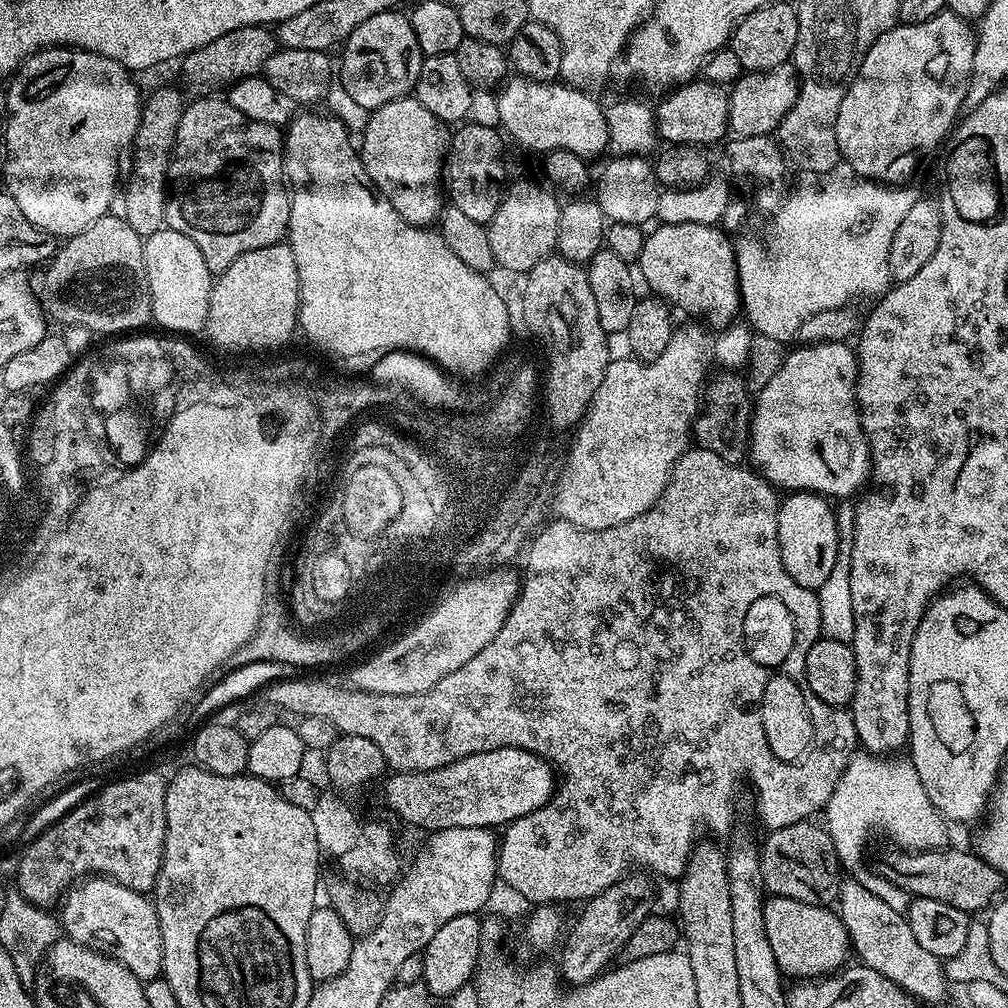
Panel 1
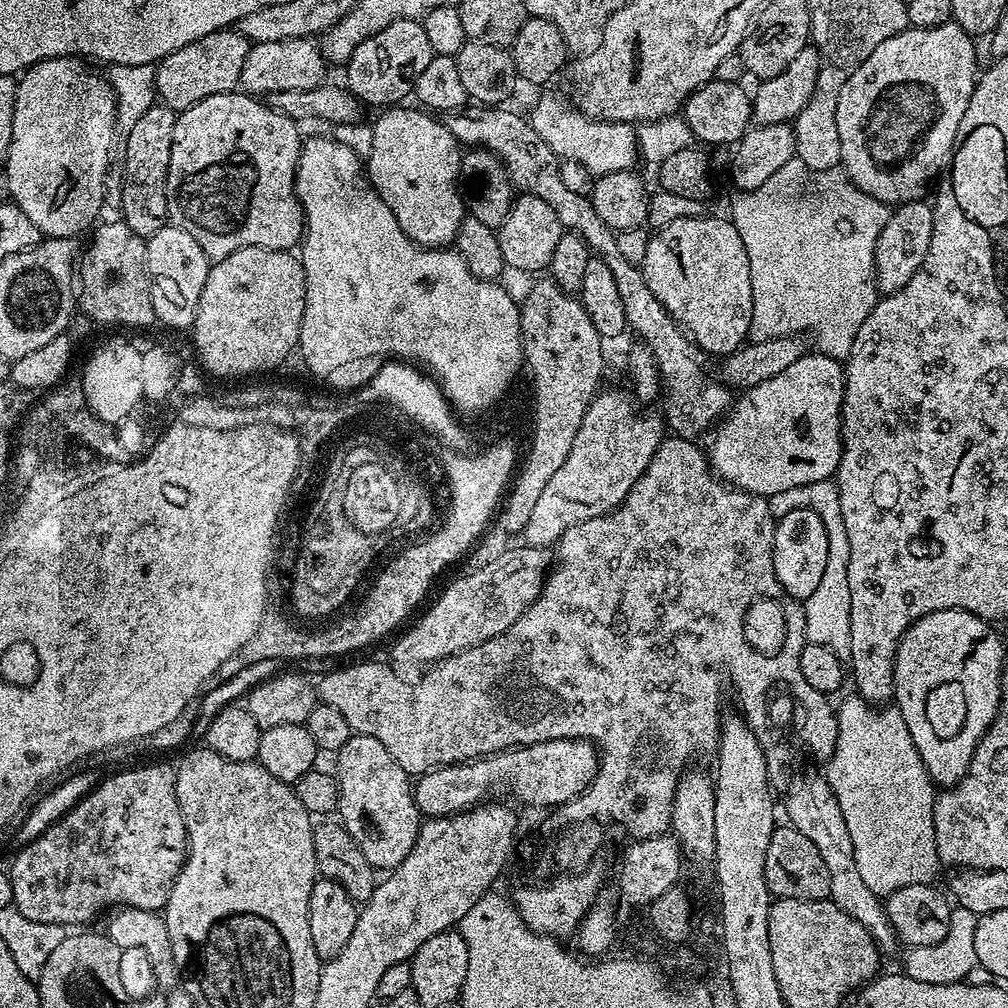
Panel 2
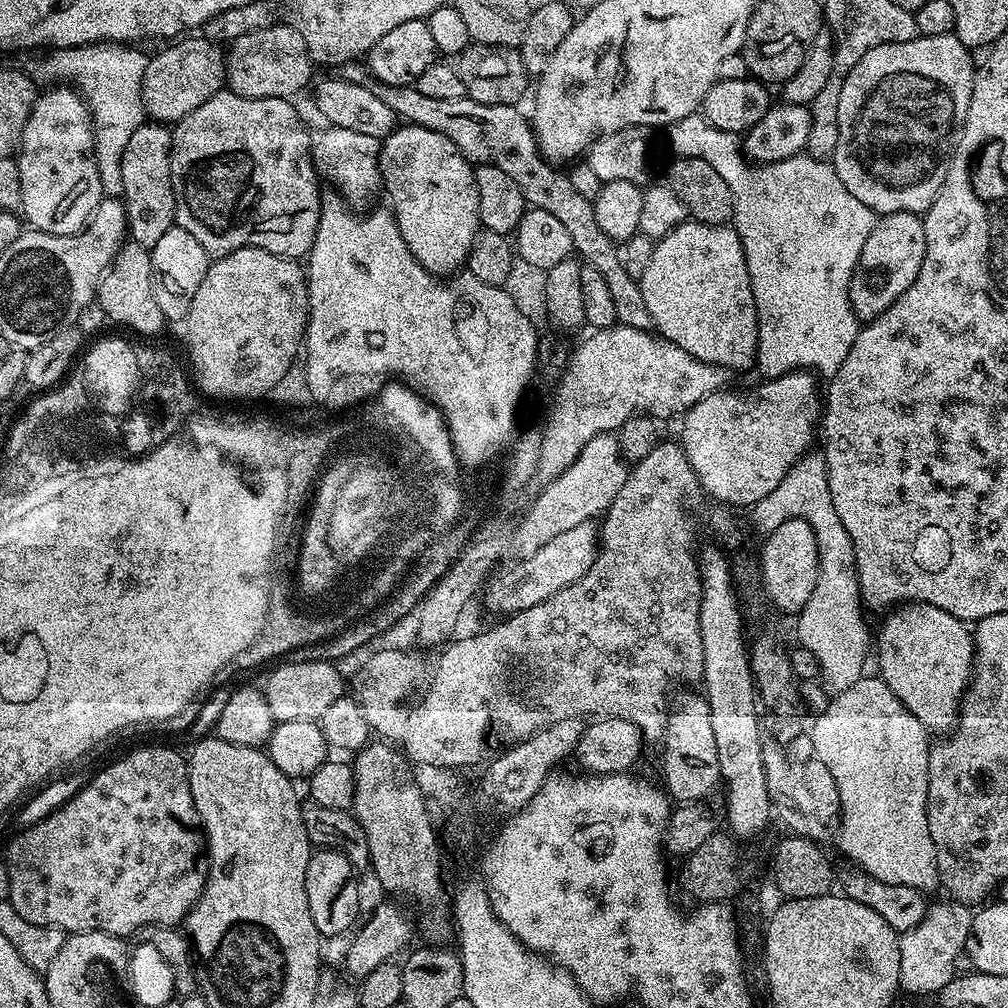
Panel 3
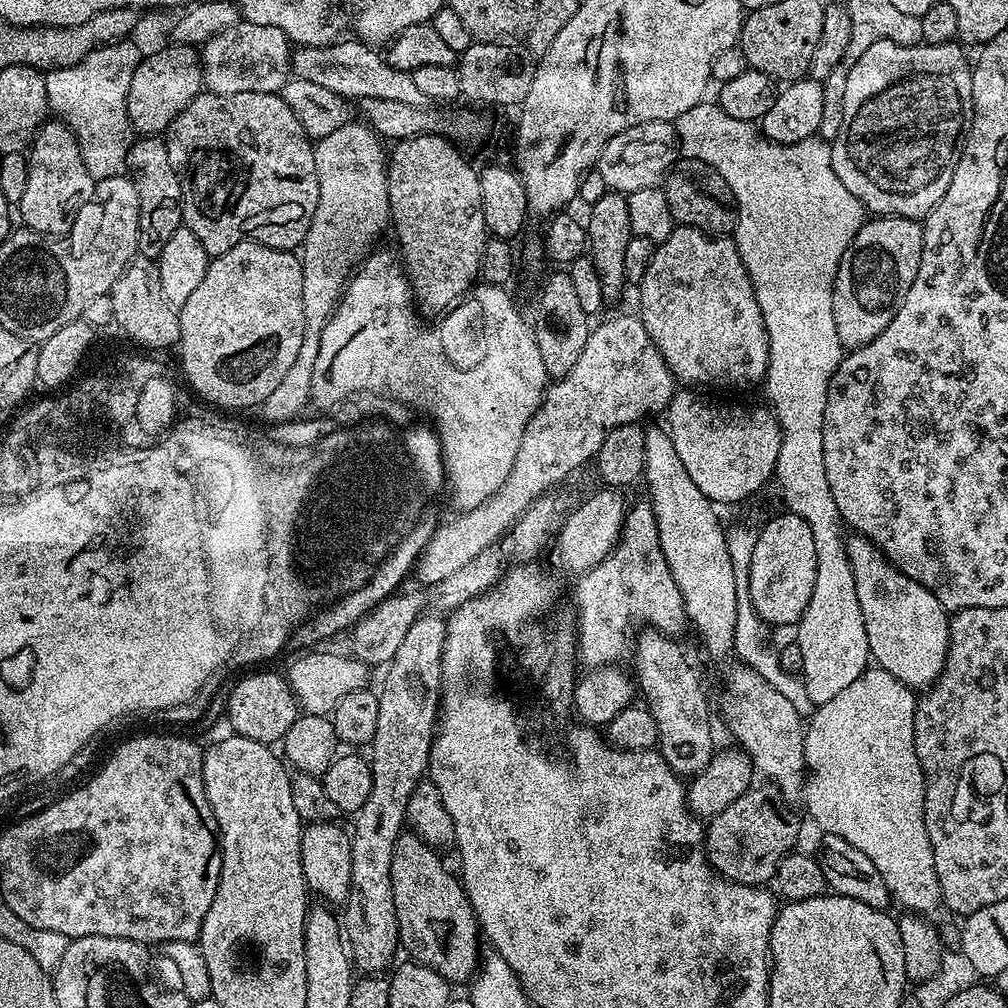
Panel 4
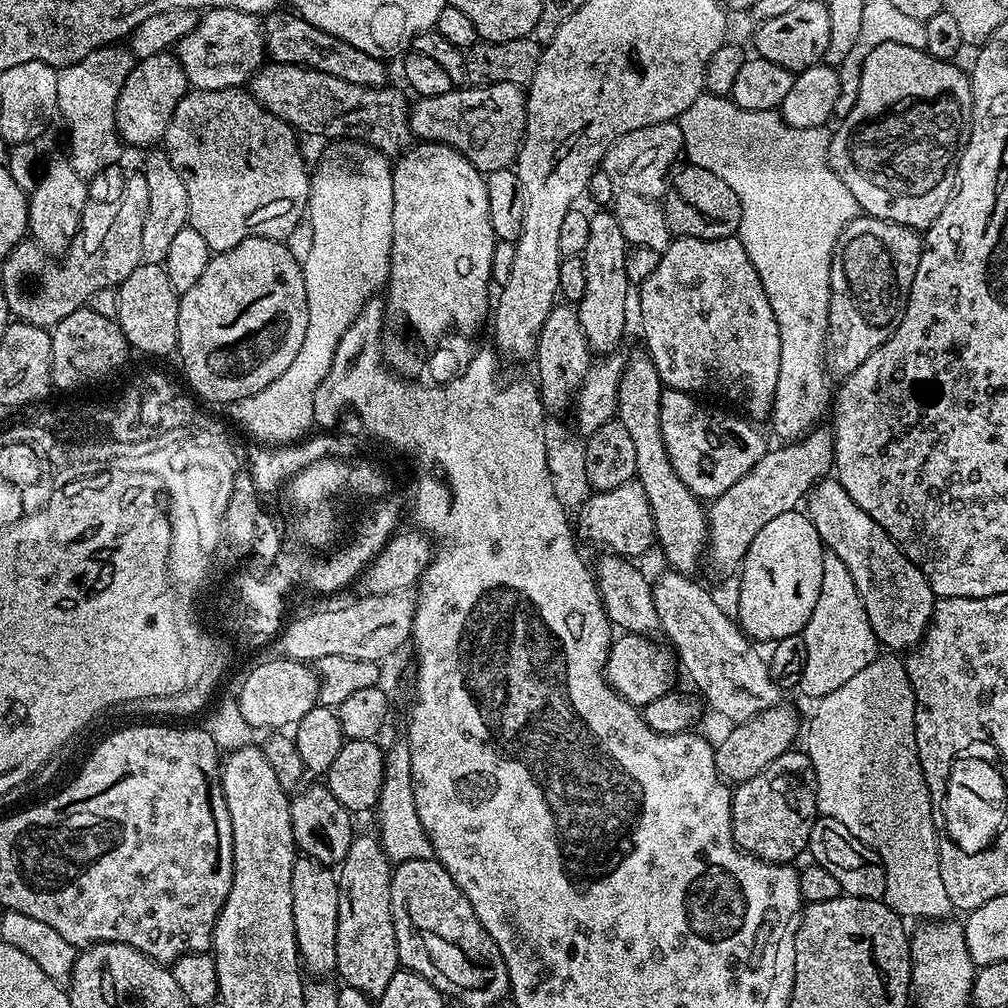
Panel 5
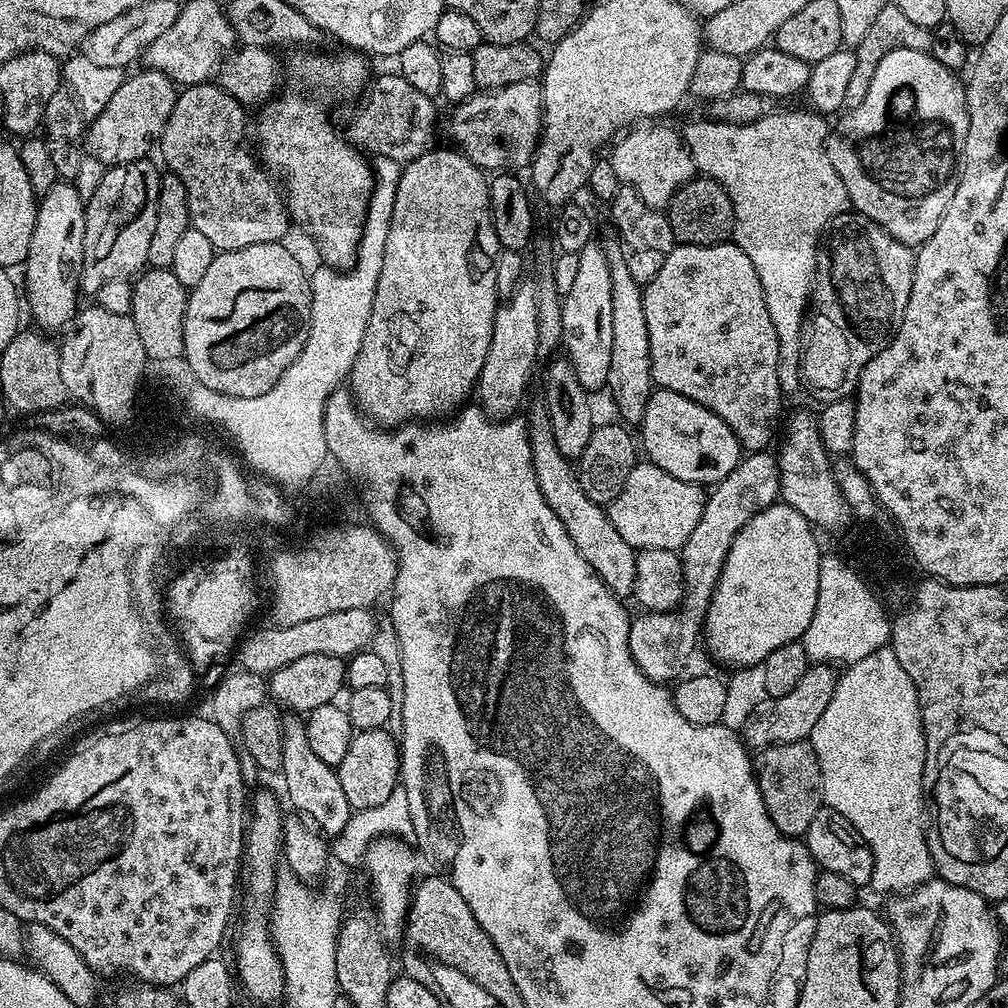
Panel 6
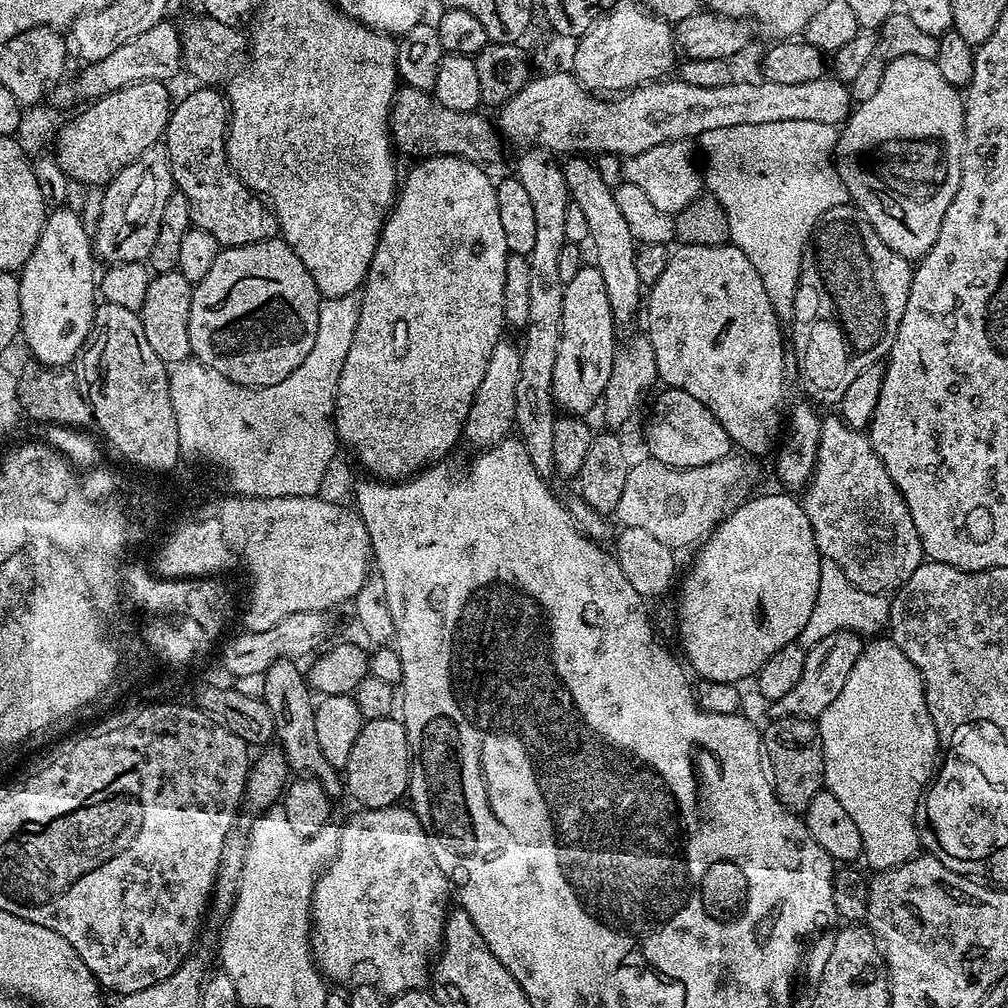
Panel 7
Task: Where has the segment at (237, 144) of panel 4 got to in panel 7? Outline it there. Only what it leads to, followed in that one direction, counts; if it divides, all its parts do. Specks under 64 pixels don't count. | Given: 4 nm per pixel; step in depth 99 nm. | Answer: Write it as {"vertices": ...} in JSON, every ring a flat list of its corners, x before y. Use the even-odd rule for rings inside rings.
{"vertices":[[196,86,180,101,175,101,168,114,168,125,164,128,162,147,168,151,172,183,182,194,186,194,186,202,190,202,190,218,195,227,206,230,206,234,214,234,221,246,233,248,246,246,254,242,271,240,277,235,276,215,257,193,252,192,236,177,236,171,228,165,228,155,224,149,224,141,228,130,228,104,223,91,212,86]]}

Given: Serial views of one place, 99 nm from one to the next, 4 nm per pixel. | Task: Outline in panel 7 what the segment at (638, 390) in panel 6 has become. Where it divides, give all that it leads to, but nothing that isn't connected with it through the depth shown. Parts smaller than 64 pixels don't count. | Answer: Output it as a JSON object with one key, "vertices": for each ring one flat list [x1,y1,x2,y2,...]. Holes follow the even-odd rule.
{"vertices":[[568,158,563,161,564,177,566,178,566,186,571,203,576,204,582,210,586,223,590,225,590,234,588,240,592,248,596,251,596,260,594,267,602,274,602,282,606,282,606,298,610,298,610,310,612,311,612,319,617,325,624,326,636,316,636,311,642,308,642,285,638,278,638,269,634,266,634,258,636,257,636,249,638,241,632,237,630,226,626,223,626,218,622,218,622,210,618,210,618,202,614,189,606,186,606,182,602,182,602,174,598,174,595,163,588,158]]}

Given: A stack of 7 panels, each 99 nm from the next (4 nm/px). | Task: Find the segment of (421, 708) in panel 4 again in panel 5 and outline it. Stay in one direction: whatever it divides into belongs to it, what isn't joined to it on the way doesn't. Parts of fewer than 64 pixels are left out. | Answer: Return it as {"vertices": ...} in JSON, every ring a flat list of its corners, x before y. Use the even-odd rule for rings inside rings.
{"vertices":[[375,831,353,835,350,850,346,858,338,865,338,958,336,959,337,977,341,976,344,984,354,986,354,990,362,990,362,994,379,998,390,978,400,968,398,946,394,938,394,914,390,902,390,882,394,864,389,860,381,839]]}

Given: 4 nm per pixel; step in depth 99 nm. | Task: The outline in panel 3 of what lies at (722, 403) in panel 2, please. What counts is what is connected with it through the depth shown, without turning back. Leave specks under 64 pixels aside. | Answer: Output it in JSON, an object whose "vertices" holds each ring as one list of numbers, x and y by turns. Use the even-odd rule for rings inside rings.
{"vertices":[[373,83,371,90,374,94,378,94,378,98,382,98,382,102,386,102,386,106,390,106,390,110,396,112,401,121,417,124,426,130,434,130,438,134,450,138,450,142,454,142,454,146,458,146,458,150,467,158,469,164,473,166,489,164,490,166,498,166,498,170,504,171,518,185,518,190,522,190,525,205,538,210,547,210,549,214,554,214,554,218,558,218,558,222,562,222,562,226,566,226,566,231,570,233,570,242,575,255,584,264,594,266,594,270,600,271,602,279,610,289,617,321,631,328,645,330,652,328,650,310,646,310,646,301,642,298,640,282,630,278,630,274,626,274,620,261,620,249,617,241,611,240,607,234,603,233,602,226,598,226,598,218,594,218,592,201,582,198,582,194,578,194,578,190,574,190,574,186,570,186,568,175,563,171,559,172,556,169,559,167,542,155,540,143,536,140,536,133,532,130,529,117,525,113,523,116,518,110,519,107,510,104,483,104,467,98,462,100,458,98,430,98,427,94,422,94,415,86,395,88,389,84]]}

